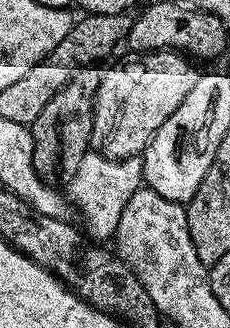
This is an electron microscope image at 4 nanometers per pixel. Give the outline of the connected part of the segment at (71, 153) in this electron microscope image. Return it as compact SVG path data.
M80 66L72 74L72 78L56 94L52 94L48 106L40 110L36 122L32 122L28 127L32 134L32 162L36 166L36 174L46 184L55 186L69 185L72 174L76 174L80 161L84 154L91 151L90 139L92 138L92 118L94 117L94 95L96 90L100 90L100 78L103 69L98 66Z

